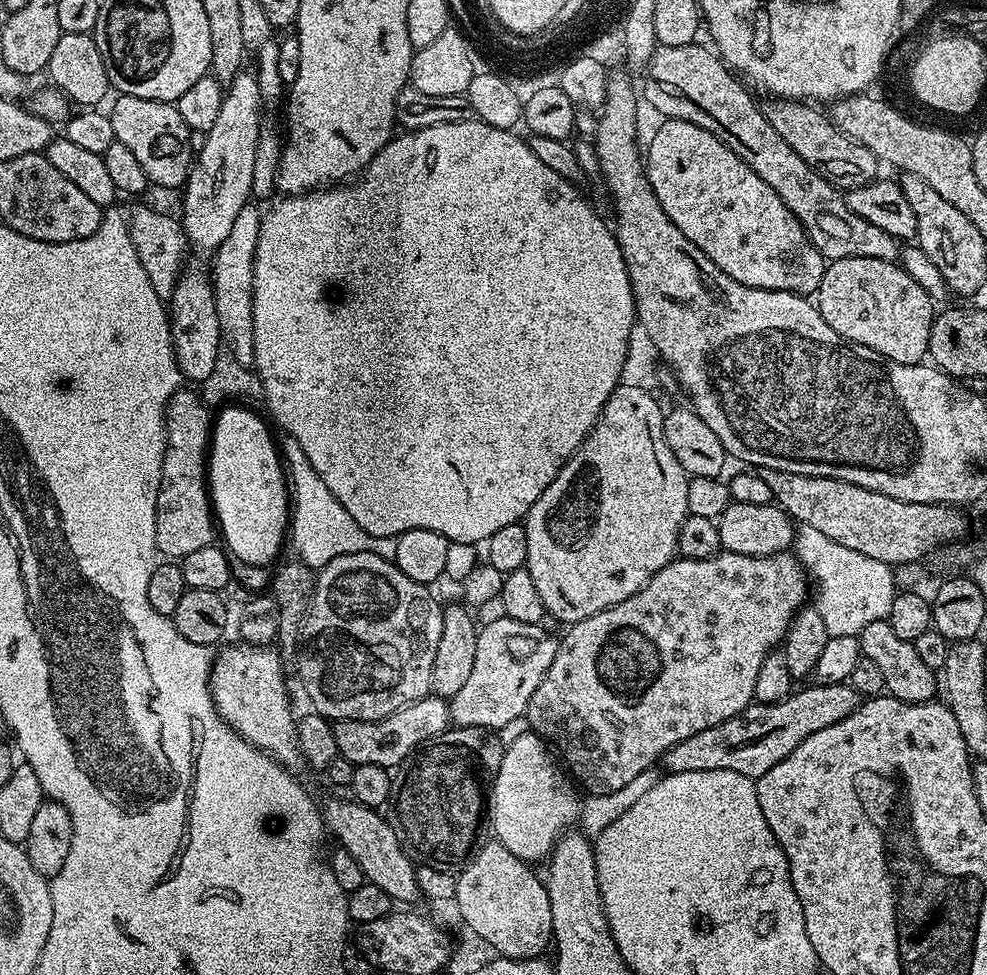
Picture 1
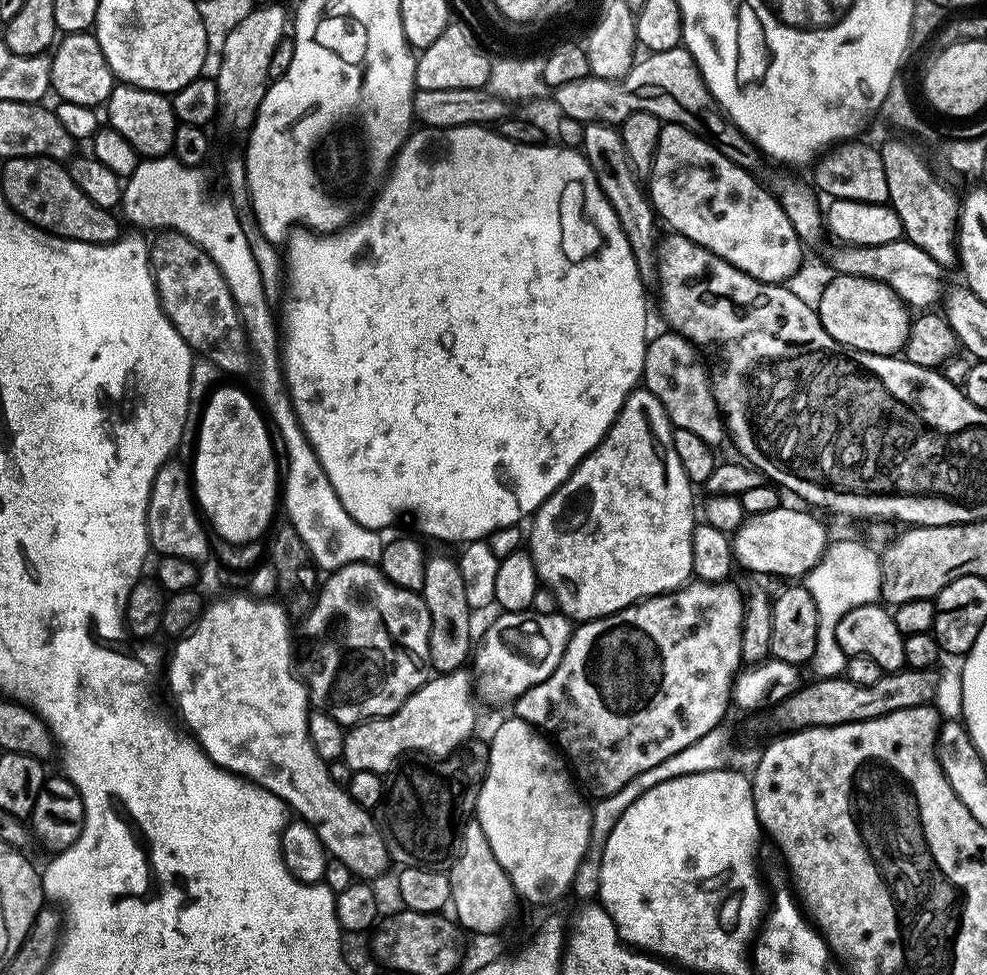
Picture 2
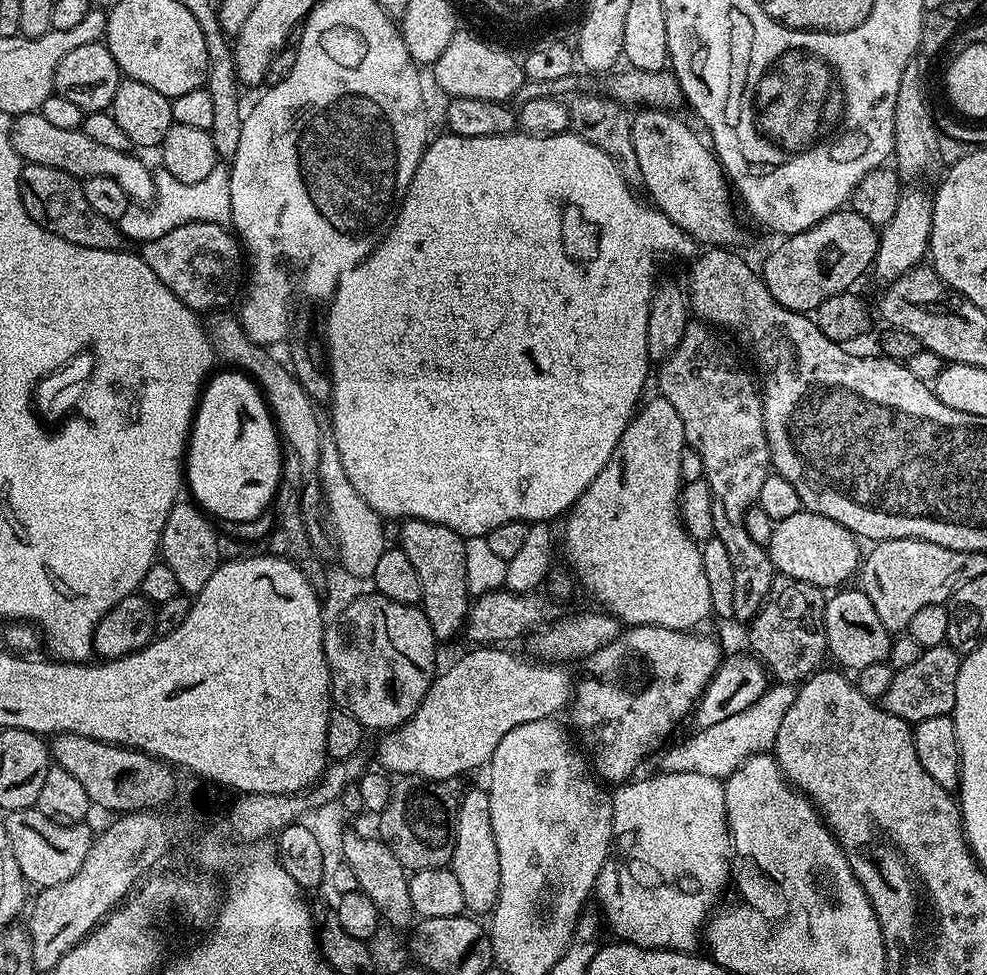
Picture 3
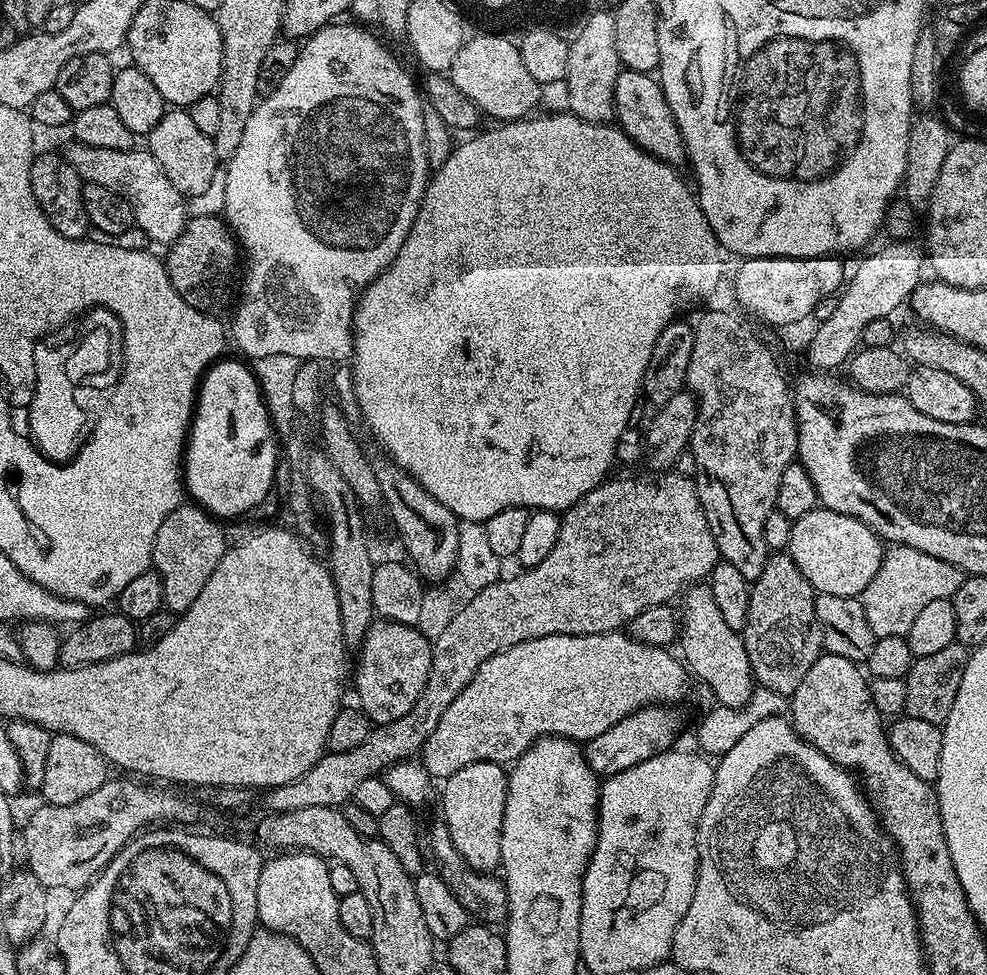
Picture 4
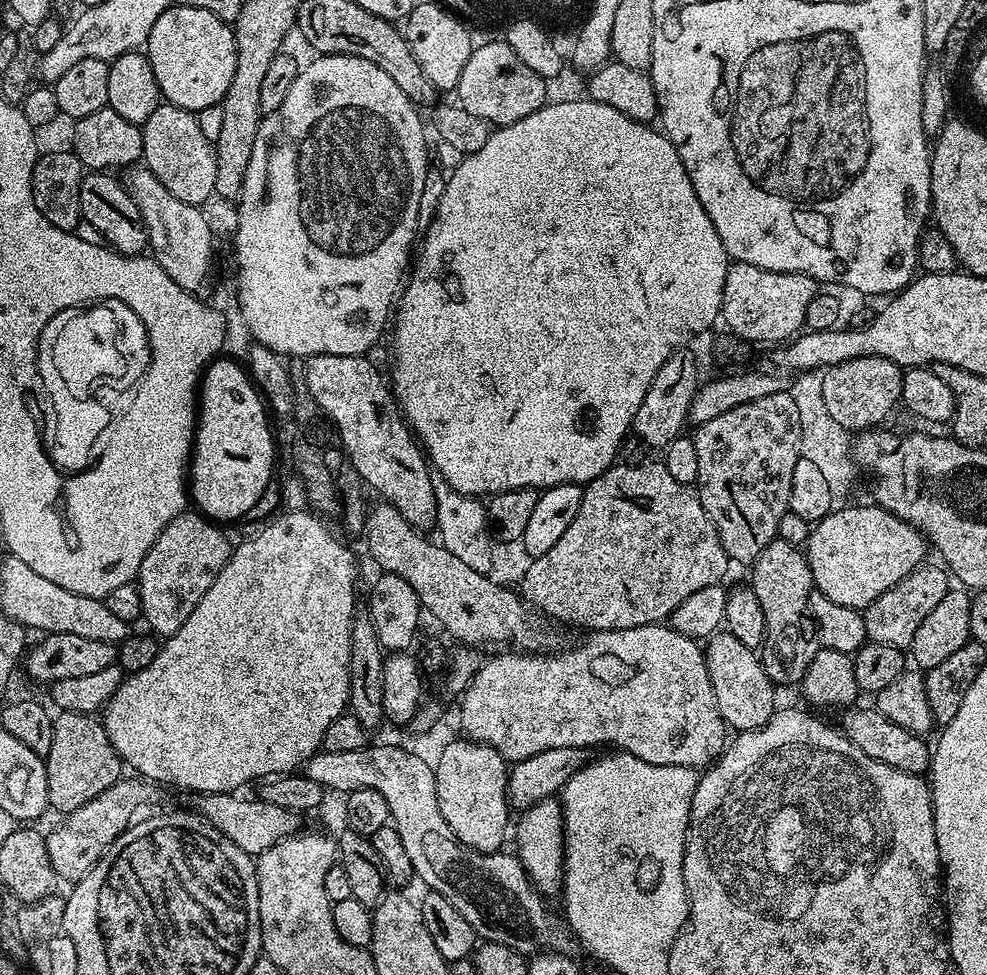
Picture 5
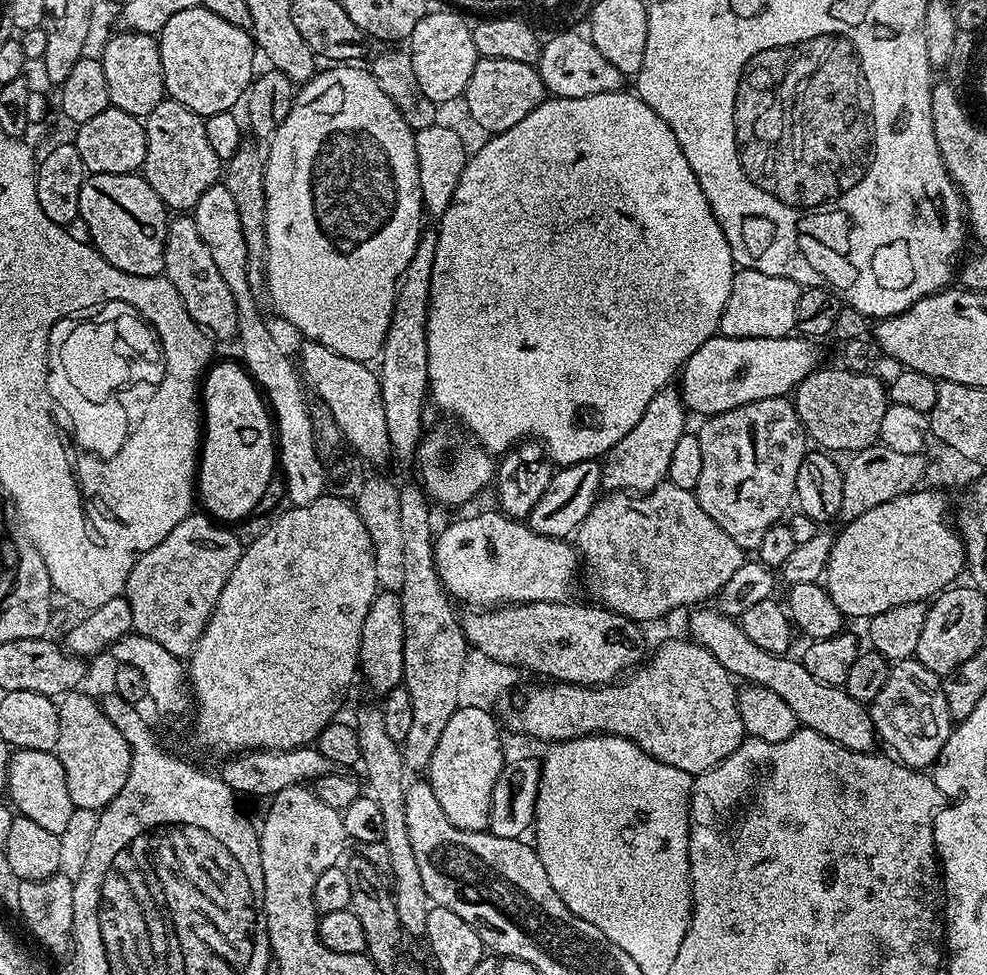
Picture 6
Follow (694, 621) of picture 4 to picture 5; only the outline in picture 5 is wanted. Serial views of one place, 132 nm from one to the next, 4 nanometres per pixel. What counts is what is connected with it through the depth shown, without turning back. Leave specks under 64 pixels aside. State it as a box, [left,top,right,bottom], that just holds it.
[703,630,777,733]

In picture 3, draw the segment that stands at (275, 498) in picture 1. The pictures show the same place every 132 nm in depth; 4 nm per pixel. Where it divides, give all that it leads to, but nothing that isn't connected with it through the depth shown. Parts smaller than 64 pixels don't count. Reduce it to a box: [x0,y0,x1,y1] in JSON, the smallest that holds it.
[186,371,282,522]

